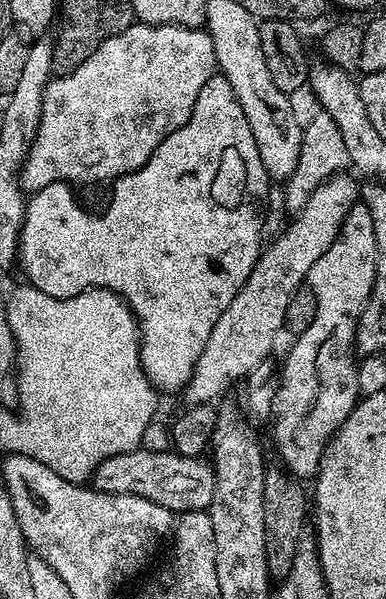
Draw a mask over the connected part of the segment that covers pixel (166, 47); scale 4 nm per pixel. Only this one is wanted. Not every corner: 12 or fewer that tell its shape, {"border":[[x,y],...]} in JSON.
{"border":[[142,25],[44,89],[29,194],[138,171],[217,72]]}

